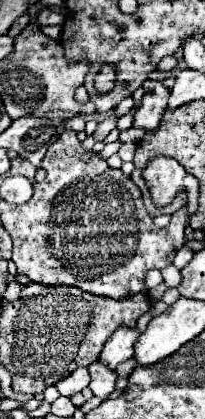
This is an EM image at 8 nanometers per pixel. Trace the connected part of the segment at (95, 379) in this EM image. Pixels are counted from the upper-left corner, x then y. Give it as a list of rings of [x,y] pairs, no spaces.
[[[92,362],[88,366],[90,370],[90,390],[94,392],[96,398],[106,400],[110,396],[110,392],[114,390],[114,382],[116,382],[116,372],[114,370],[106,370],[106,366],[102,366],[102,362]]]

